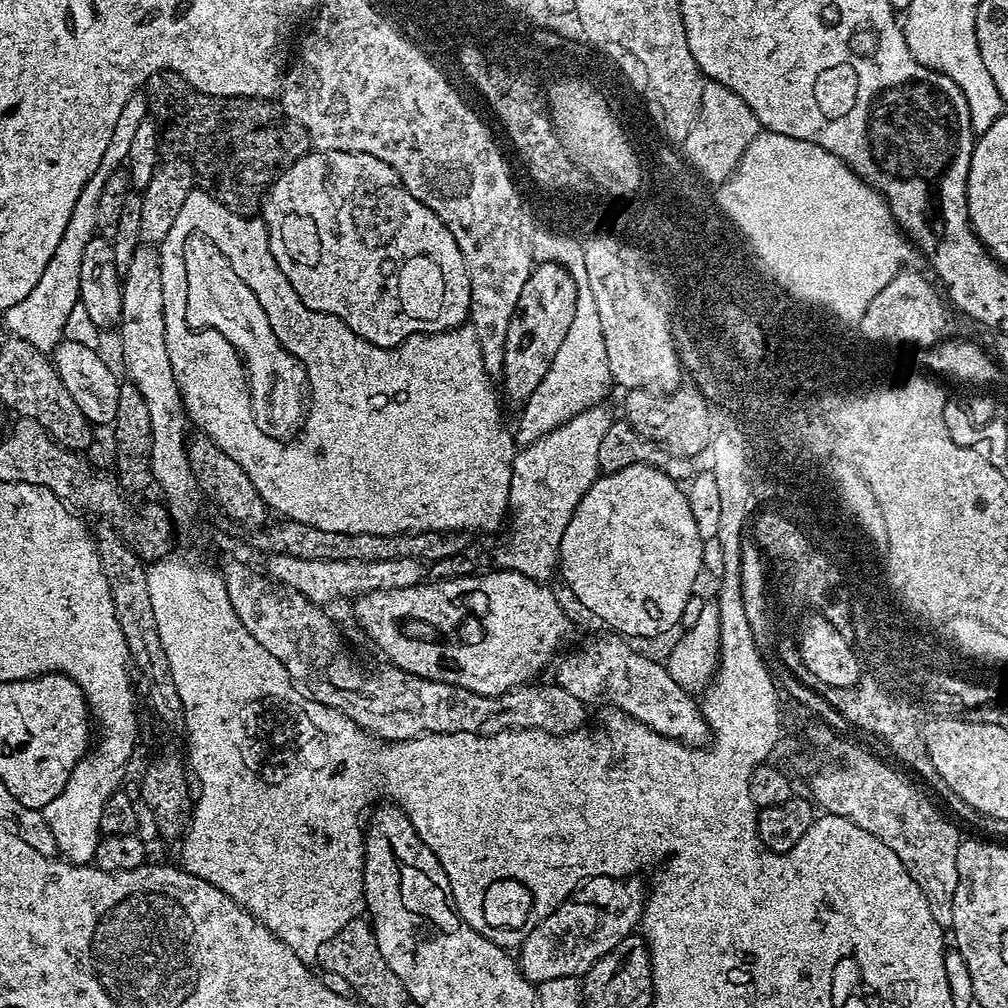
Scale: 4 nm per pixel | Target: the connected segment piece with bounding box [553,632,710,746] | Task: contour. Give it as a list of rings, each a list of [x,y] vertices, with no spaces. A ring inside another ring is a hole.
[[[605,633],[586,643],[582,652],[576,652],[564,660],[559,659],[555,665],[554,682],[586,706],[608,700],[611,707],[642,722],[656,733],[678,739],[684,744],[707,745],[710,740],[708,719],[704,717],[697,699],[670,677],[661,661],[658,663],[634,650],[629,645],[631,643],[619,633]],[[612,681],[614,692],[608,693]]]

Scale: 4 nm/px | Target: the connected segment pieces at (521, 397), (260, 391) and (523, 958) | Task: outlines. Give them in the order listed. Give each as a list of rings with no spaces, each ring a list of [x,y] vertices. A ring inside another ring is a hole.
[[[545,263],[533,267],[530,278],[526,278],[526,286],[522,286],[522,294],[518,298],[516,313],[510,318],[510,330],[506,330],[506,358],[504,359],[504,392],[512,400],[525,402],[537,390],[545,372],[550,370],[554,356],[566,340],[567,331],[574,319],[576,304],[576,288],[574,278],[560,263]]]
[[[192,232],[184,243],[184,317],[190,328],[222,334],[240,353],[248,369],[252,409],[261,425],[280,424],[284,416],[301,415],[299,392],[306,384],[304,365],[282,346],[254,290],[238,278],[226,254],[201,232]]]
[[[592,876],[583,881],[575,892],[571,892],[562,903],[552,909],[552,913],[543,917],[525,935],[524,943],[519,945],[518,963],[520,973],[531,980],[533,985],[542,982],[550,982],[550,978],[577,978],[583,977],[584,973],[589,972],[618,942],[622,942],[628,936],[637,931],[644,915],[644,906],[646,903],[646,884],[640,881],[640,878],[621,878],[618,876]]]

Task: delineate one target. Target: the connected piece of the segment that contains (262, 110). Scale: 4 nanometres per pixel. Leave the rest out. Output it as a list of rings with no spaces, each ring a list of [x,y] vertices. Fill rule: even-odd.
[[[165,70],[162,72],[155,72],[148,80],[146,85],[146,95],[148,99],[148,107],[151,115],[162,129],[162,140],[165,145],[172,147],[177,157],[188,161],[196,170],[198,177],[198,184],[203,191],[209,192],[215,200],[221,200],[230,210],[234,210],[240,216],[249,218],[255,217],[261,211],[264,193],[267,192],[268,187],[276,181],[280,173],[286,171],[294,162],[298,162],[298,158],[302,158],[312,148],[312,143],[308,137],[308,132],[298,122],[294,122],[294,118],[290,118],[285,114],[284,109],[280,107],[279,103],[273,102],[268,98],[261,98],[259,96],[211,96],[205,92],[197,92],[193,90],[185,80],[181,80],[177,72]]]

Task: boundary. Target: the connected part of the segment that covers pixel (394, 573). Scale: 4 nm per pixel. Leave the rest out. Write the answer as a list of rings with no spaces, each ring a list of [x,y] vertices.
[[[278,554],[277,556],[269,555],[267,560],[267,575],[275,583],[287,588],[290,592],[302,594],[311,604],[321,606],[329,606],[328,604],[334,603],[335,600],[344,600],[347,596],[355,598],[378,590],[402,590],[406,586],[425,583],[426,580],[425,561],[414,558],[393,558],[390,562],[310,562],[310,558],[290,558],[290,554]]]

